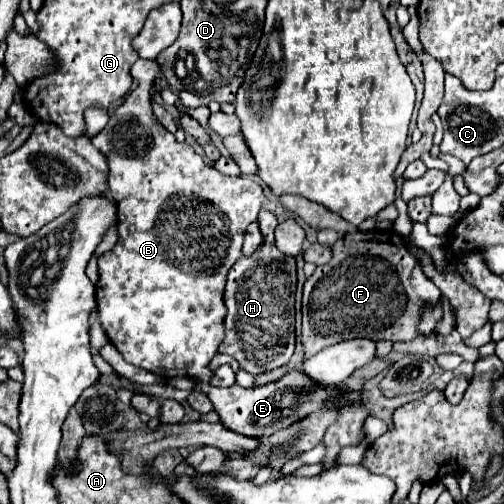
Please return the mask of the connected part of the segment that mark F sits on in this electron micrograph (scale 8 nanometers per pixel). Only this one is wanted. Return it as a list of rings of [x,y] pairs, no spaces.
[[[372,229],[372,231],[354,231],[342,235],[332,245],[332,261],[318,265],[314,275],[304,283],[304,301],[302,301],[302,347],[304,359],[310,359],[324,347],[330,347],[348,339],[390,339],[390,341],[412,341],[418,337],[418,315],[424,303],[438,303],[440,289],[424,275],[422,265],[416,255],[410,251],[408,243],[394,229]]]

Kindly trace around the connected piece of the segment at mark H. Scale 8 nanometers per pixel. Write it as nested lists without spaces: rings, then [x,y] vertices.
[[[262,209],[260,211],[260,215],[258,215],[258,223],[260,223],[260,231],[262,231],[262,245],[250,255],[250,257],[240,257],[238,259],[238,263],[230,269],[230,273],[228,273],[228,283],[226,283],[226,293],[224,293],[224,303],[226,303],[226,309],[228,309],[228,313],[226,313],[226,339],[222,341],[222,345],[220,345],[220,349],[218,349],[218,353],[228,353],[228,355],[232,355],[238,363],[240,363],[240,369],[246,369],[246,371],[250,371],[252,375],[262,375],[264,371],[272,371],[272,367],[282,367],[284,363],[288,363],[288,359],[292,357],[292,353],[294,353],[294,293],[296,293],[296,259],[288,259],[288,257],[284,257],[284,255],[280,255],[280,249],[276,247],[276,243],[274,243],[274,229],[276,229],[276,225],[278,225],[278,221],[276,221],[276,217],[270,213],[270,211],[266,211],[266,209]]]

